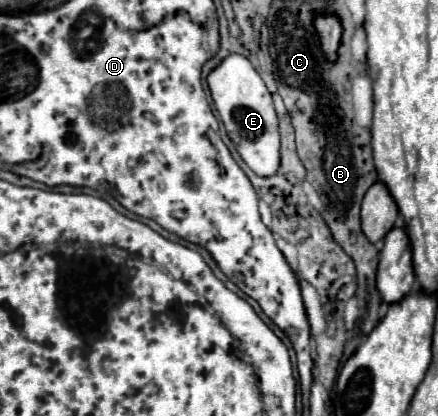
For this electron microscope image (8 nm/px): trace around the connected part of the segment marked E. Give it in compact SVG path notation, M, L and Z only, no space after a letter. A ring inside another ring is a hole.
M241 54L227 56L209 76L207 76L215 108L227 128L231 142L235 144L247 166L259 176L273 176L279 170L279 120L273 108L273 100L265 82L255 72L251 62Z

